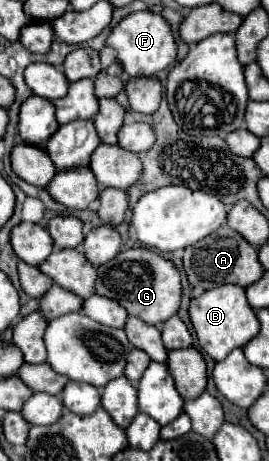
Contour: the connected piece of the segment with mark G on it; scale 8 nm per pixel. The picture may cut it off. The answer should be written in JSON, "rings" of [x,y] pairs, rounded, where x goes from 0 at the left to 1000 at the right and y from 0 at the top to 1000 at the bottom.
{"rings":[[[506,536],[446,544],[416,566],[364,579],[357,636],[446,657],[461,670],[476,670],[476,683],[498,683],[550,705],[587,705],[654,683],[669,670],[677,618],[669,592],[632,562],[565,540]]]}

